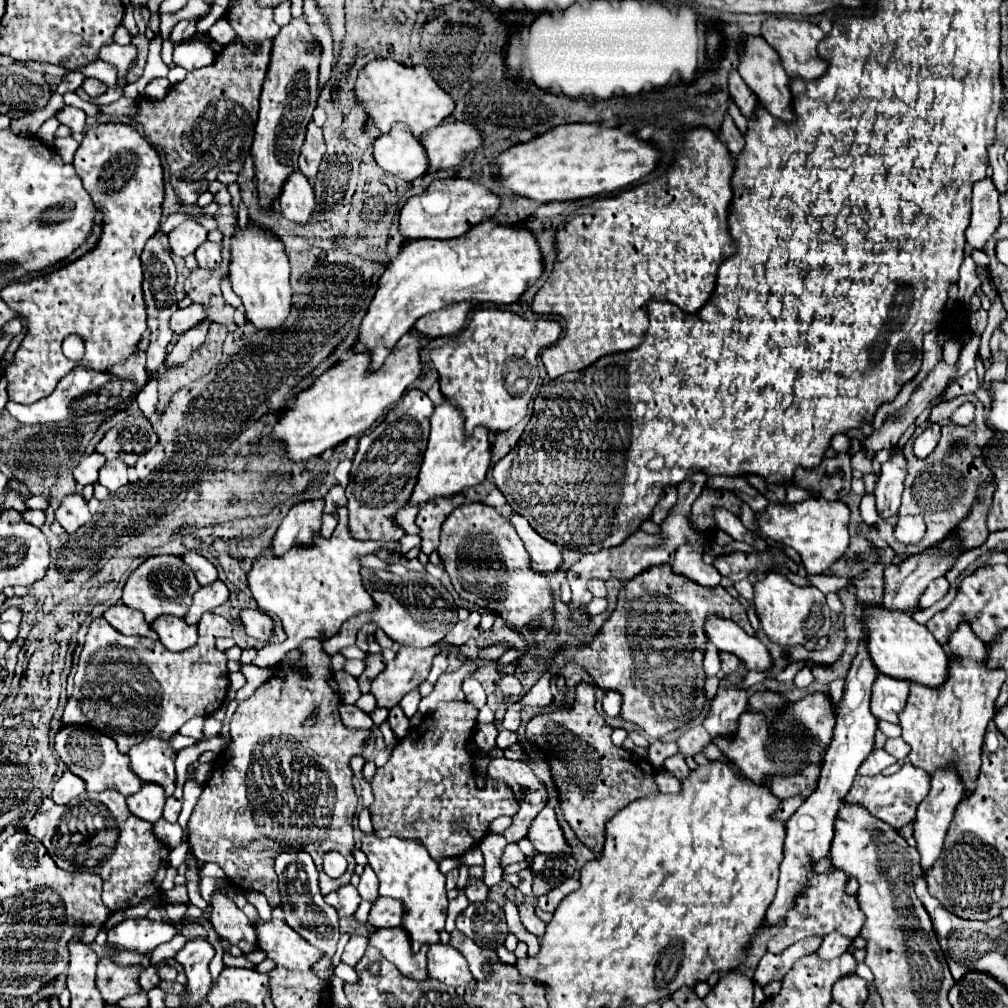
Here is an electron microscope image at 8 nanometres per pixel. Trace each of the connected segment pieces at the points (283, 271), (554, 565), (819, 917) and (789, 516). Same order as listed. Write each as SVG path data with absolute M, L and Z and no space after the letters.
M248 221L246 227L236 225L230 239L230 283L234 293L242 299L246 307L246 317L256 325L256 329L276 329L284 323L290 313L290 265L282 239L258 223Z
M510 513L510 523L514 525L518 537L524 541L524 547L530 555L530 567L536 573L554 571L562 565L562 553L560 553L558 545L554 545L552 541L546 541L544 537L540 537L522 515Z
M838 869L832 871L832 875L816 875L816 873L812 873L808 877L806 891L796 899L796 907L788 913L788 917L784 921L784 927L770 939L768 951L778 955L786 947L794 945L800 939L806 939L806 937L812 937L812 935L824 937L826 933L842 933L844 937L854 939L860 933L862 925L864 925L864 915L858 909L856 897L844 893L846 881L848 881L848 877Z
M810 497L800 503L772 503L766 511L756 513L756 525L768 539L792 547L800 553L802 565L808 573L824 573L838 557L842 557L850 543L848 533L850 509L842 501L828 501L822 497Z

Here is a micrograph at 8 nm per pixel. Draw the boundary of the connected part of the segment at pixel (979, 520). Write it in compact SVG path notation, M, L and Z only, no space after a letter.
M990 483L986 487L980 489L980 503L976 503L972 507L972 515L962 521L956 529L956 535L962 539L964 543L964 549L972 549L972 547L978 547L986 541L988 537L988 529L986 529L986 513L992 505L992 493L994 493L996 485Z

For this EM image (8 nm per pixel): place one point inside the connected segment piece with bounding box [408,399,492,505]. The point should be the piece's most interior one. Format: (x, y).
(453, 462)

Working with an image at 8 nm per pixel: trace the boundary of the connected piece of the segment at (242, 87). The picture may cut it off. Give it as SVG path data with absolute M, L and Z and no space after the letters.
M272 39L264 41L258 53L250 53L242 43L228 43L218 59L202 69L190 71L182 83L176 83L162 101L140 97L136 107L138 113L132 123L142 125L148 141L162 151L170 167L170 185L182 205L194 205L198 197L208 189L220 171L238 173L244 167L246 157L250 157L250 145L254 141L254 125L258 119L258 97L264 81L264 73L270 61Z

